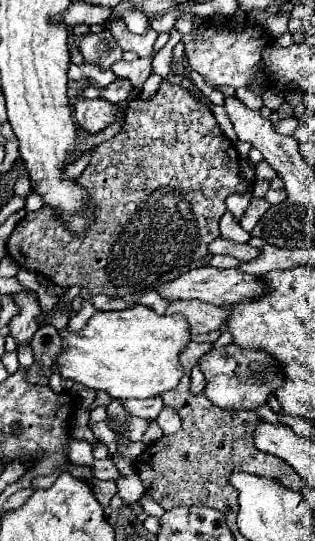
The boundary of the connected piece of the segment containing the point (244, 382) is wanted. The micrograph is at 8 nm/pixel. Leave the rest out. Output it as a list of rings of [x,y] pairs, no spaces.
[[[236,345],[210,349],[198,361],[206,377],[206,397],[220,409],[256,409],[266,403],[268,395],[282,385],[282,371],[276,359],[262,351],[248,351]]]

